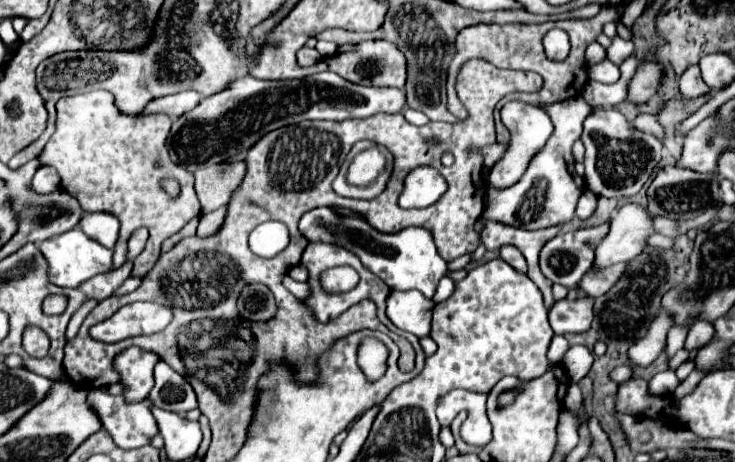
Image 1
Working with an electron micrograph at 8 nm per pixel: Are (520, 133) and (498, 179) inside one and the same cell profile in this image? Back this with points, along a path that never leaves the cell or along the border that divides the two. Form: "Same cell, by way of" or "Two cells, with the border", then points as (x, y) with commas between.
Same cell, by way of (503, 164), (496, 175)

